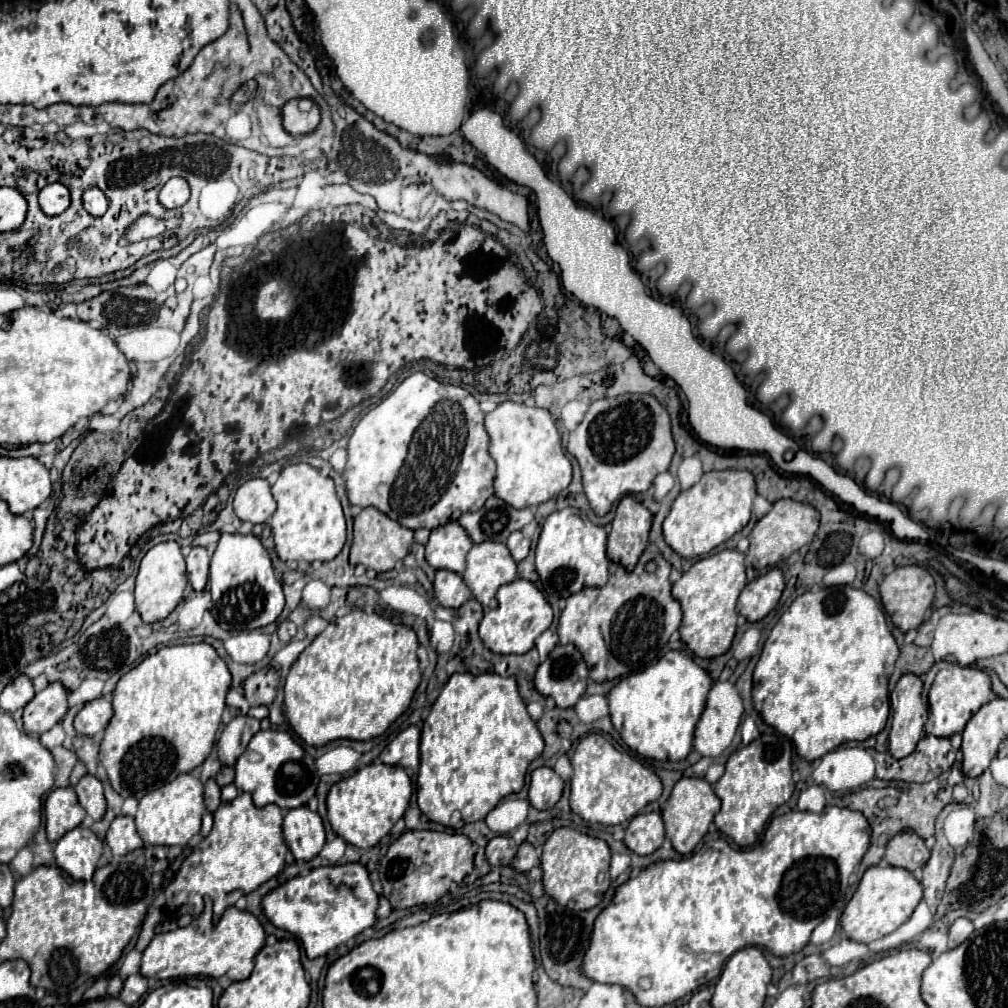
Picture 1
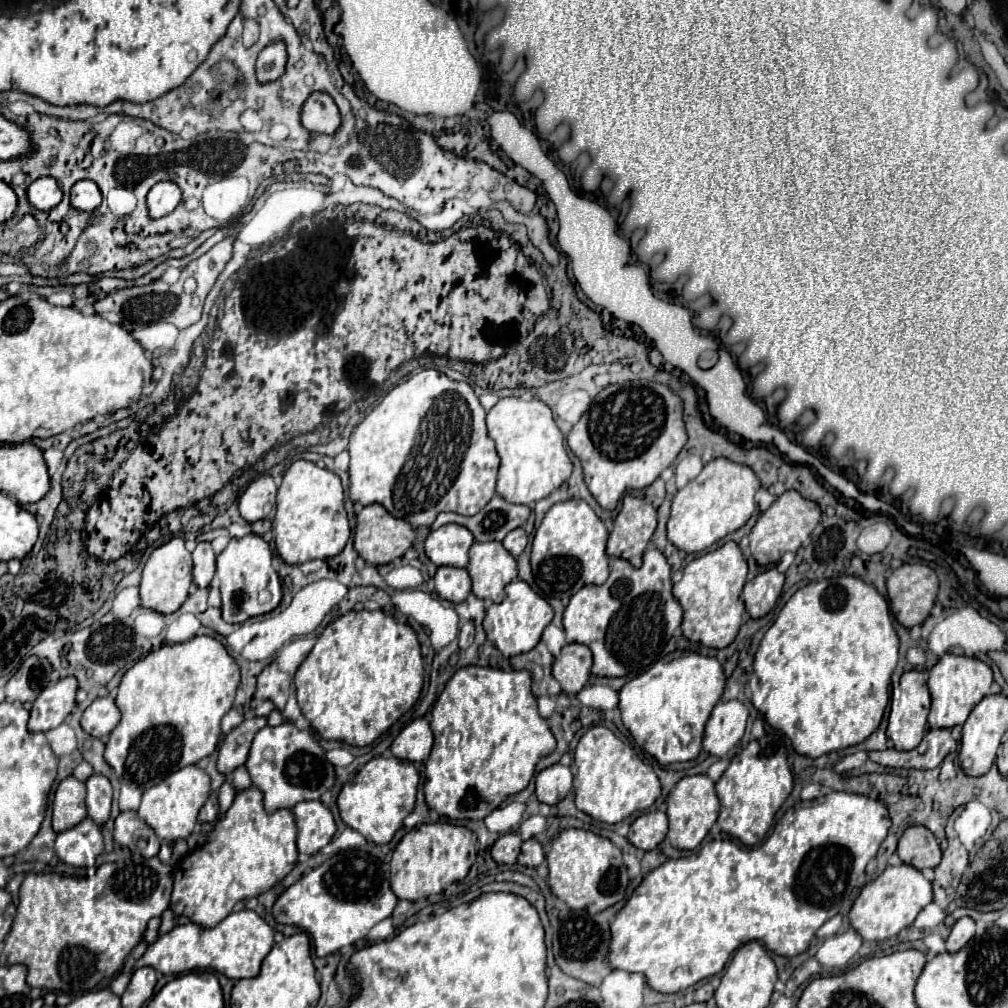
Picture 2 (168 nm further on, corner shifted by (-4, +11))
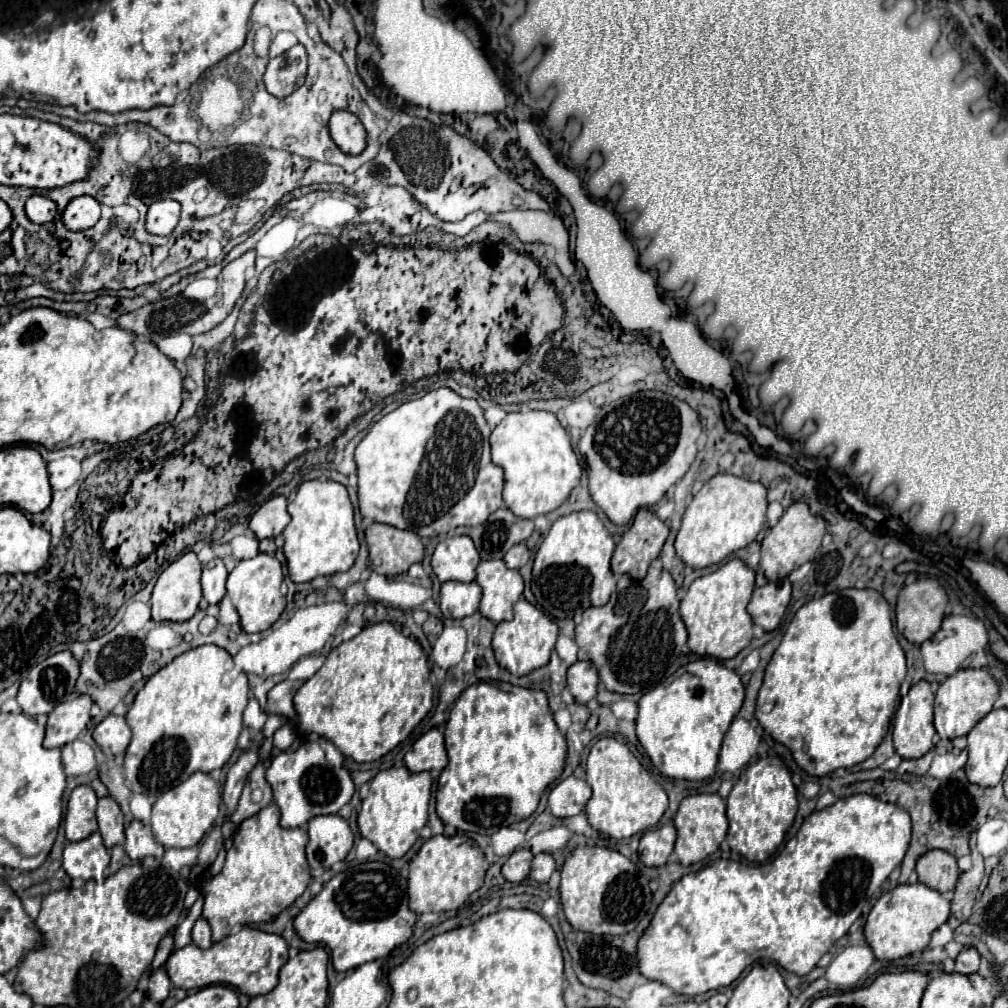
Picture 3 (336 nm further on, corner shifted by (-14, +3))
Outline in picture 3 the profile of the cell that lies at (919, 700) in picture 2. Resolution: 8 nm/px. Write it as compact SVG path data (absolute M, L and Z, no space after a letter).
M928 681L910 687L893 720L893 745L902 759L918 759L934 747L934 693Z

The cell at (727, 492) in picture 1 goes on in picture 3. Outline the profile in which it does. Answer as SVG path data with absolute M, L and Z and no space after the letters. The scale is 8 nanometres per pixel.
M718 473L694 495L682 517L682 527L676 535L678 557L694 567L702 569L722 561L734 551L746 547L756 539L766 523L766 487L758 481L736 477L730 473Z

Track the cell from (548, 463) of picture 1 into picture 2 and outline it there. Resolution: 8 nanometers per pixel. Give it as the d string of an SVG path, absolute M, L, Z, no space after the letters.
M504 397L500 399L486 415L486 425L488 425L488 435L496 443L496 451L500 455L500 469L498 469L498 485L496 493L500 497L506 497L510 503L520 503L520 505L530 505L536 503L544 497L548 497L552 491L556 491L572 473L572 461L566 453L564 445L564 435L556 427L552 411L546 403L538 399L524 401L520 397Z

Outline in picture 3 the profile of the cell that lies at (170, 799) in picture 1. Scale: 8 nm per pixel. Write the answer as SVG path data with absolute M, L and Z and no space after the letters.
M194 773L178 787L158 797L152 807L152 831L156 841L170 847L194 847L200 843L204 833L216 823L220 807L220 787L206 773Z

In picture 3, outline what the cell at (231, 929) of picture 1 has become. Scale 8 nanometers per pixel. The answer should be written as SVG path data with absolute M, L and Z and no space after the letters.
M242 927L238 933L224 937L208 949L200 949L194 943L172 951L164 969L180 989L200 989L216 983L226 983L238 991L256 997L272 991L278 985L278 971L288 961L288 945L280 935L266 933L254 927Z

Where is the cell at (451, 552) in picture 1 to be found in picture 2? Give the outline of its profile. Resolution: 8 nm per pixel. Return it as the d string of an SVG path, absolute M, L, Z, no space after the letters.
M456 523L442 525L436 531L430 531L426 537L424 549L428 559L436 565L450 567L466 567L468 565L468 549L474 543L472 533Z

